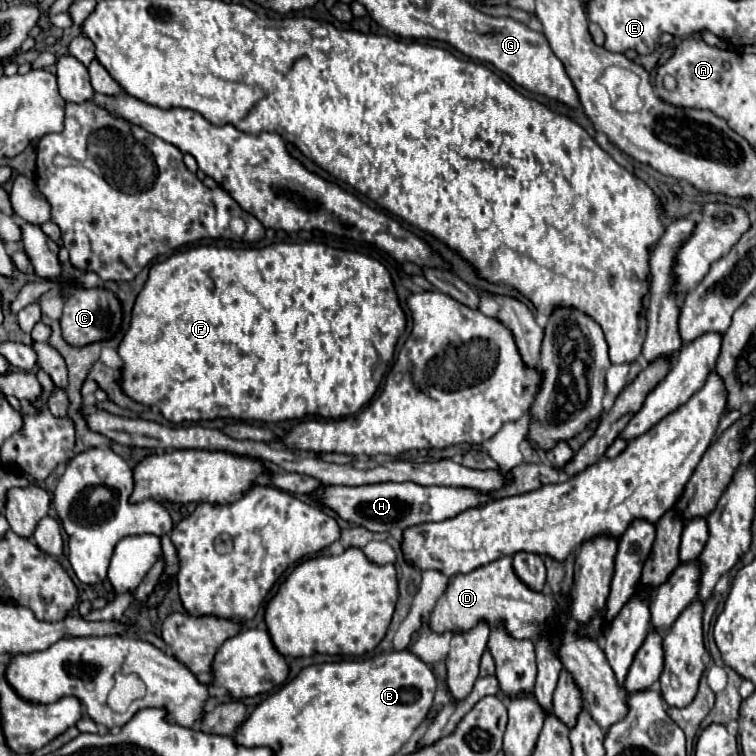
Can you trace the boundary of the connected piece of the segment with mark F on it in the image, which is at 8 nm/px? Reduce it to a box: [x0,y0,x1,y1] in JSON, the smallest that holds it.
[118,242,406,422]

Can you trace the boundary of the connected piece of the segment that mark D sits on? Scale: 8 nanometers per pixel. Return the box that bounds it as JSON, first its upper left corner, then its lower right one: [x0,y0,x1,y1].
[430,556,556,638]

